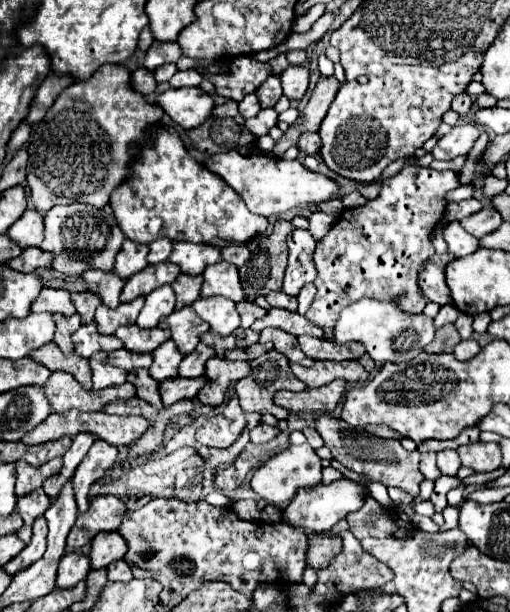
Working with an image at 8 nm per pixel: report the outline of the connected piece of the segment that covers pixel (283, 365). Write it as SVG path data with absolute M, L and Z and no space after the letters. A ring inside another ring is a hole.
M271 349L271 351L267 351L267 353L263 353L261 357L257 357L257 359L251 361L251 373L249 373L247 377L243 377L243 379L235 385L235 389L237 389L237 395L239 395L239 401L241 401L243 411L271 413L271 415L275 415L277 419L287 419L289 413L287 413L285 409L279 409L279 407L273 403L275 391L279 391L279 389L303 391L303 389L307 389L307 385L303 385L303 381L299 381L299 379L291 373L291 369L289 369L289 359L287 359L283 353Z

